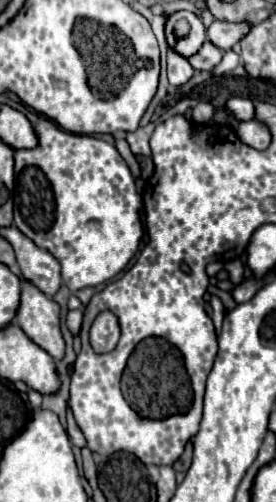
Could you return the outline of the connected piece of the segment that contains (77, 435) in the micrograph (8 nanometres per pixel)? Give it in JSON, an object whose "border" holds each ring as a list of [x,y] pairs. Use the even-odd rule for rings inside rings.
{"border":[[[70,407],[66,411],[67,433],[72,445],[79,448],[86,446],[86,440],[79,427],[76,425]]]}

